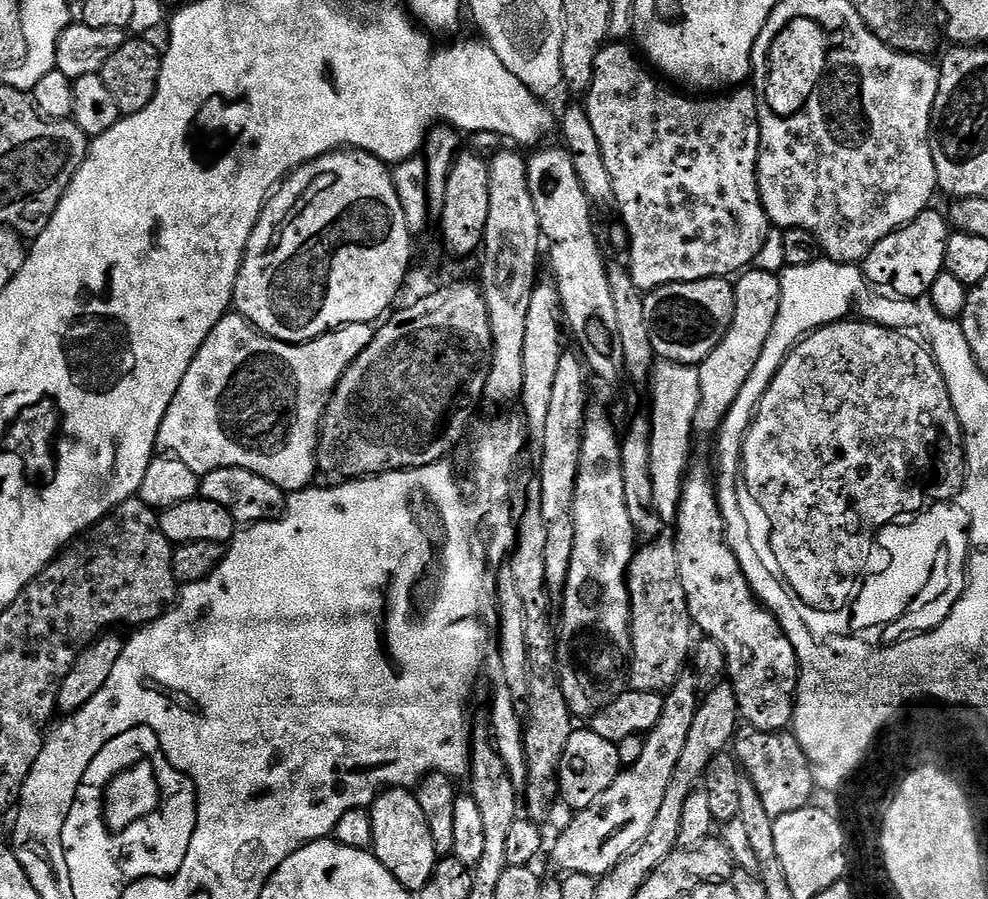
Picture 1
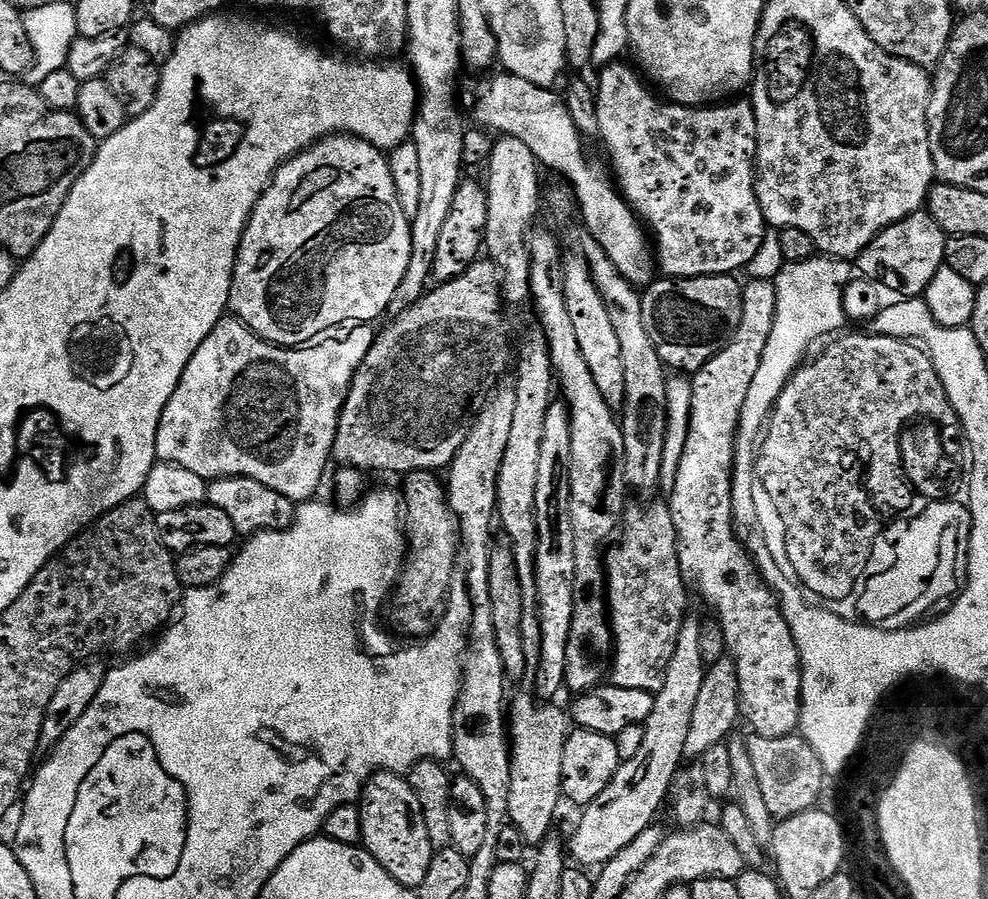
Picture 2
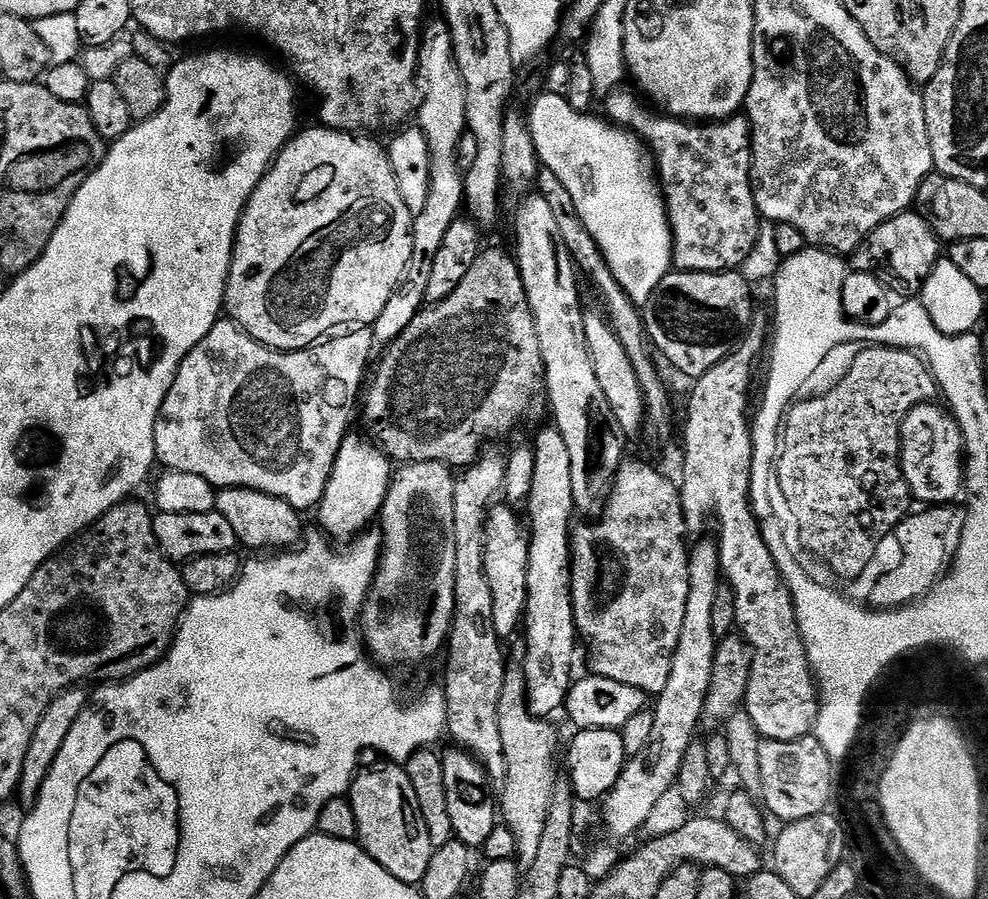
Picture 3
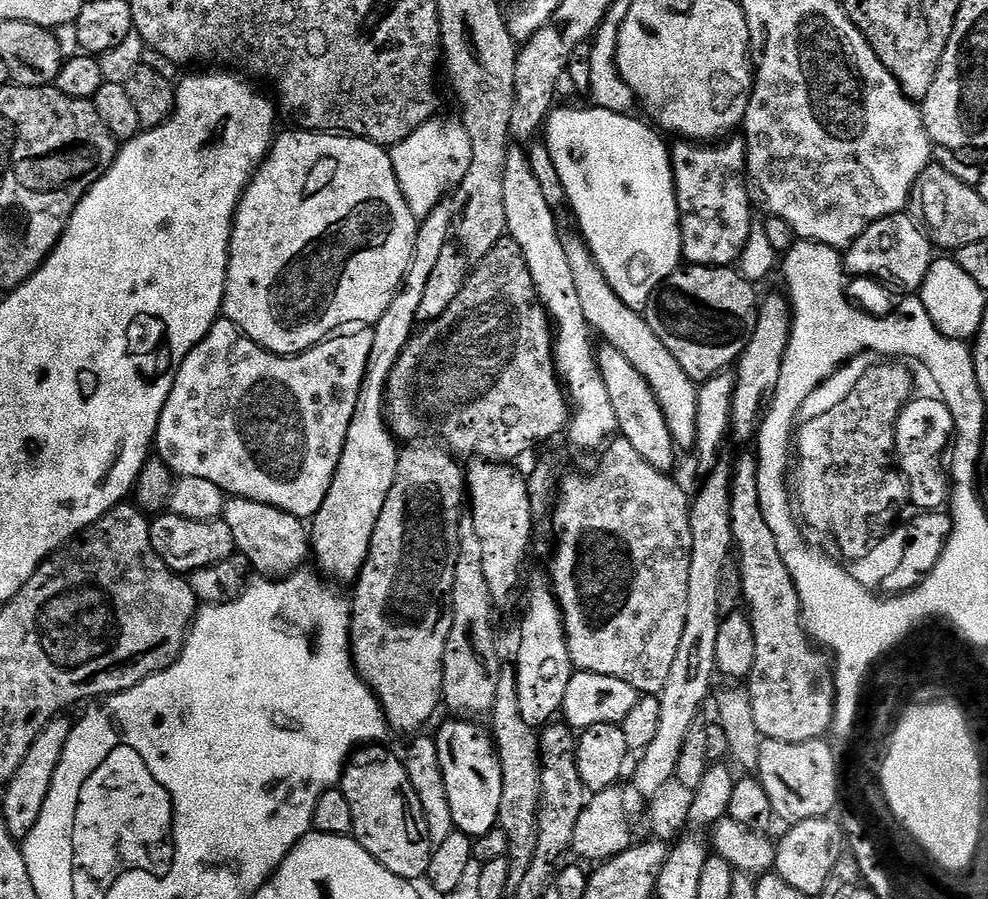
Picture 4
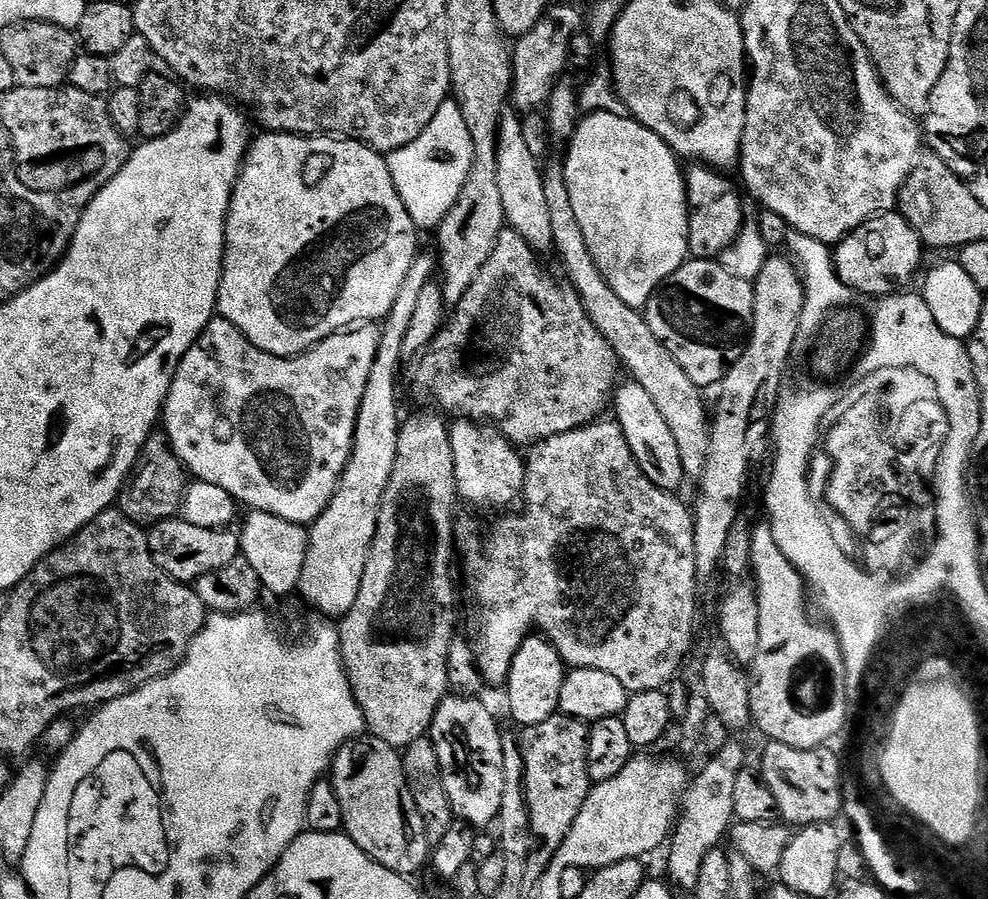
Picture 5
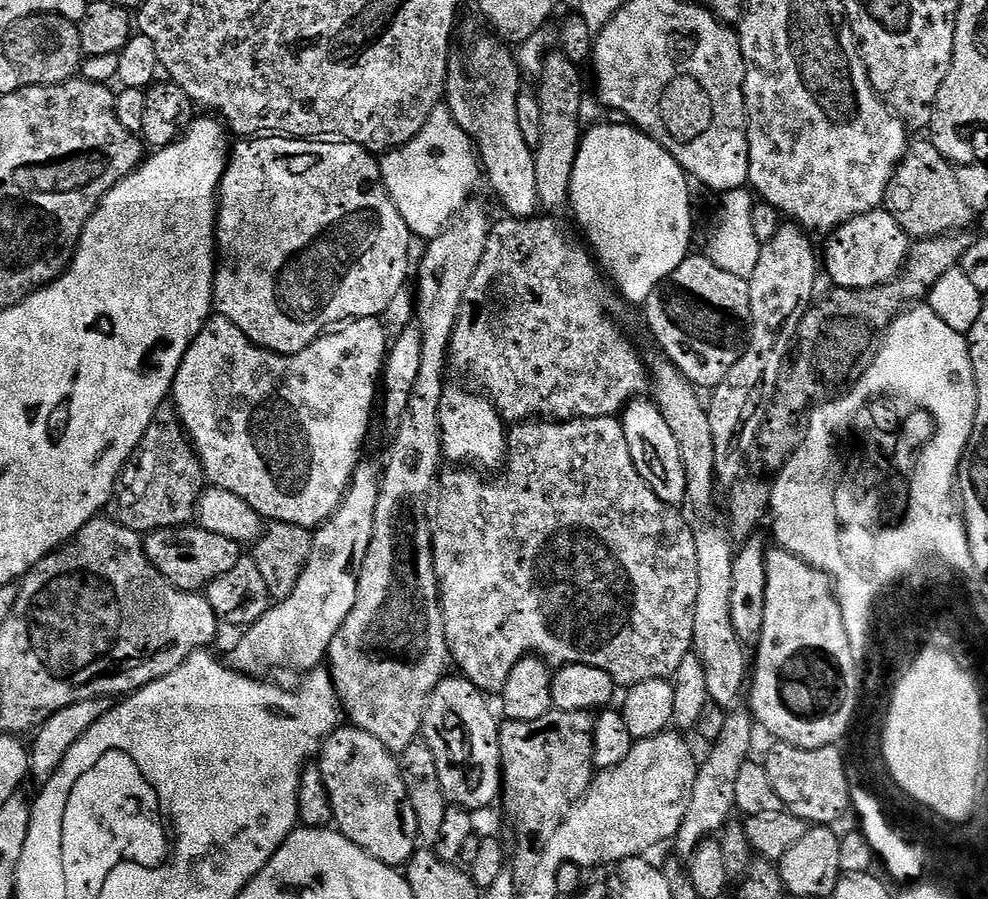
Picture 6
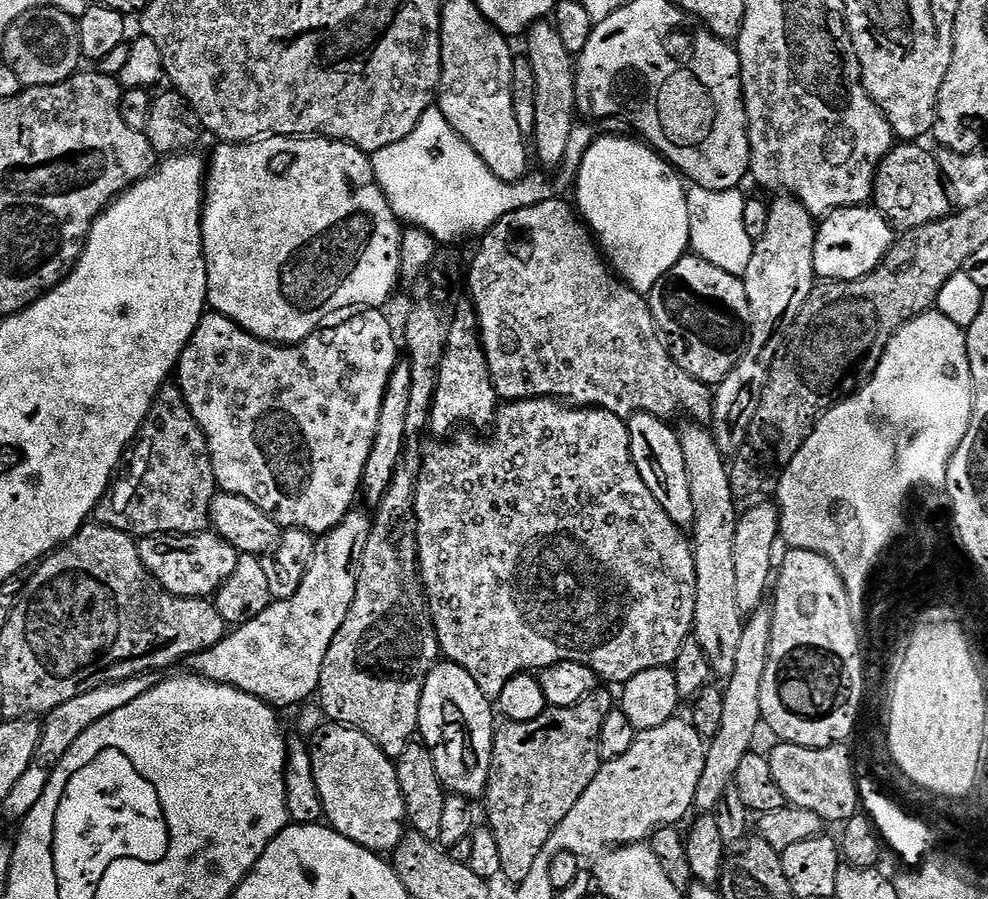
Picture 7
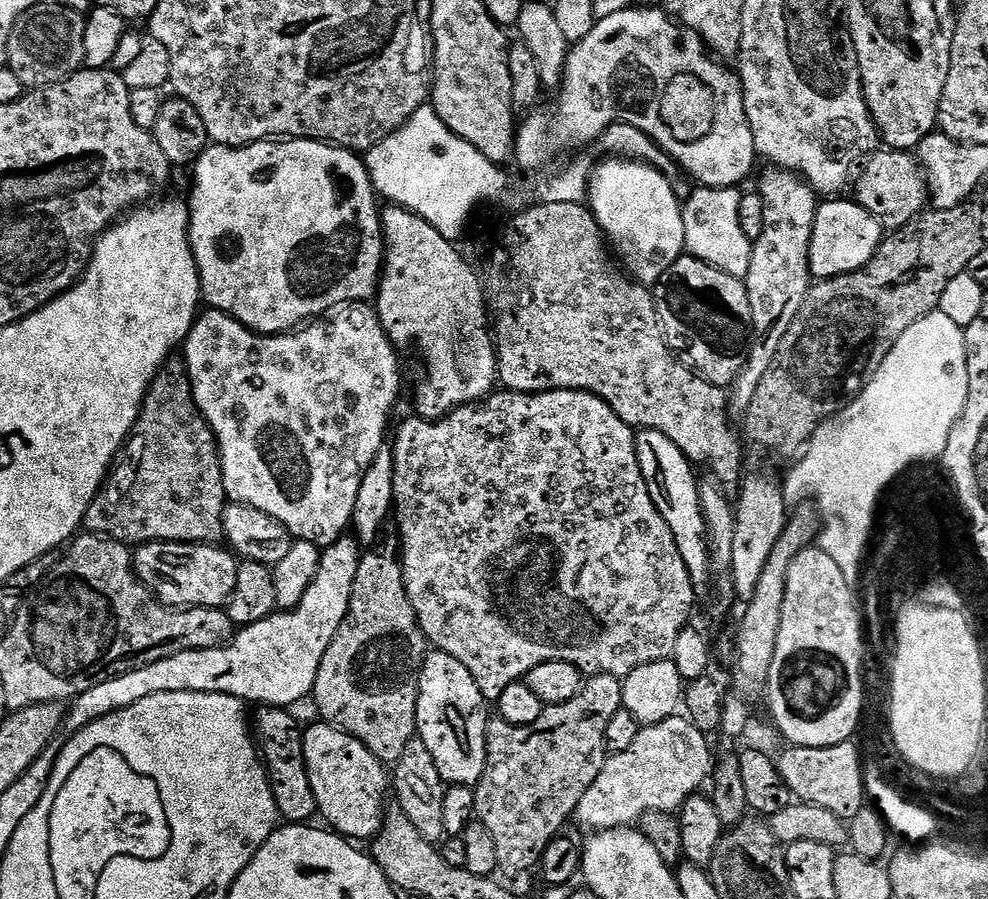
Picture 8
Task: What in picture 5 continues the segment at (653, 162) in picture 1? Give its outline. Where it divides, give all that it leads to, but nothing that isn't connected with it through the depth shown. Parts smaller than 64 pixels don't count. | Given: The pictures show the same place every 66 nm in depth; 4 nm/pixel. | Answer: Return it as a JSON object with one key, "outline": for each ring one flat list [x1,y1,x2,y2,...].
{"outline":[[696,162,691,165,692,169,687,169,686,172,686,183,688,186,688,251,691,253,693,257,697,260,711,260,713,258,723,257,724,253,728,251,729,248,732,247,732,244,738,238,738,234,740,233,740,228,744,224,744,205,745,201,743,199,740,200,740,192,741,189,731,184,730,181,727,180,725,173,721,171,719,168,713,168,704,162]]}

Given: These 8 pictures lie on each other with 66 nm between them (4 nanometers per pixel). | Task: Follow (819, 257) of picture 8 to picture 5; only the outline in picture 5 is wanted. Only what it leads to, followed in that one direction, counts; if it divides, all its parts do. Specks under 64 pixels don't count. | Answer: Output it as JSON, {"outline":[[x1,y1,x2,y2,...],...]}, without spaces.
{"outline":[[899,211,877,214,835,245,836,273,845,289,857,288,864,296,887,298,907,289,904,287,920,268,920,248,920,235]]}

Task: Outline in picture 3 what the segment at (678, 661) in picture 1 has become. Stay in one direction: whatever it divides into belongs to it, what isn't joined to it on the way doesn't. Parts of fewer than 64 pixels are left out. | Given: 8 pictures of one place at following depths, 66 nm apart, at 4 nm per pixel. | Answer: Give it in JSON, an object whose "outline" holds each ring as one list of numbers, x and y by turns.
{"outline":[[625,459,616,472,616,481,612,483,612,493,609,494,608,499,604,505,603,512,599,517,593,519,591,522,584,522,588,524,577,523,570,532,570,545,572,548,572,609,574,610,574,618,576,619,576,630,581,637,584,636,592,643,592,668,591,671,595,675,602,678,614,678,614,682,622,682,626,686,634,686,638,690,642,690,646,694,658,694,662,690,666,690,666,682,670,682,670,666,674,658,674,650,678,646,678,638,682,634,682,618,686,618,686,598,690,598,690,570,688,569,688,557,690,555,689,541,684,541,684,536,689,535,687,525,684,523,684,511,682,510,682,502,680,501,680,489,675,483,672,484,659,472,656,468,651,468,648,464,643,464,640,460]]}

